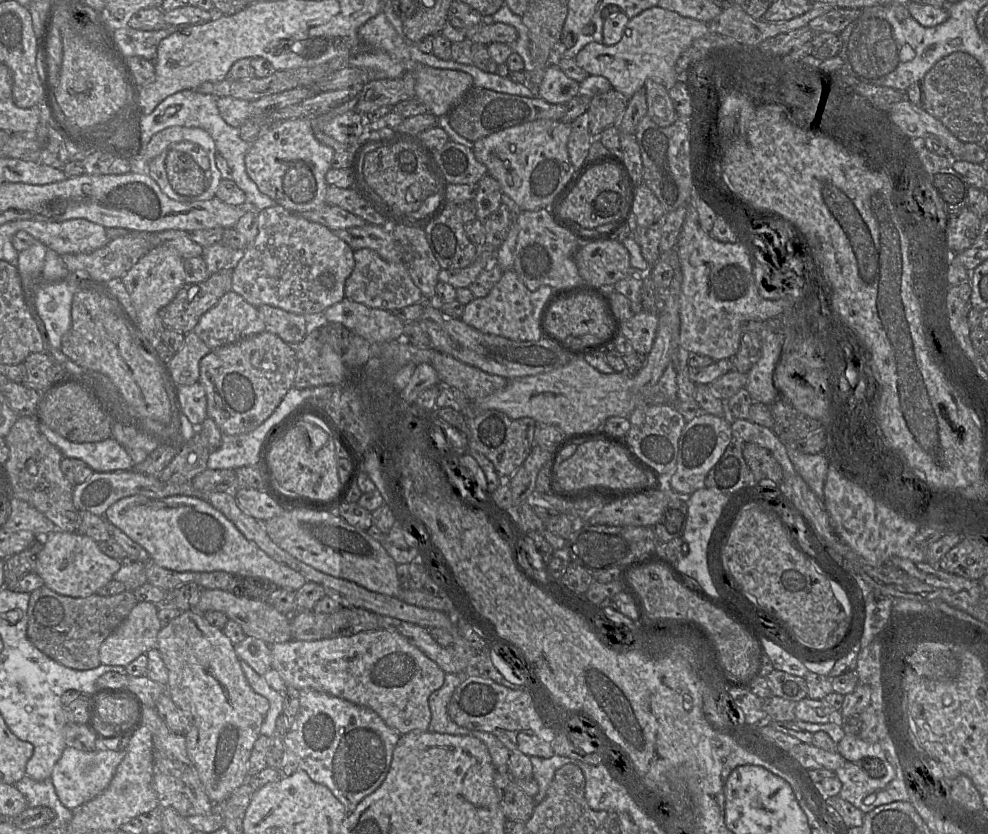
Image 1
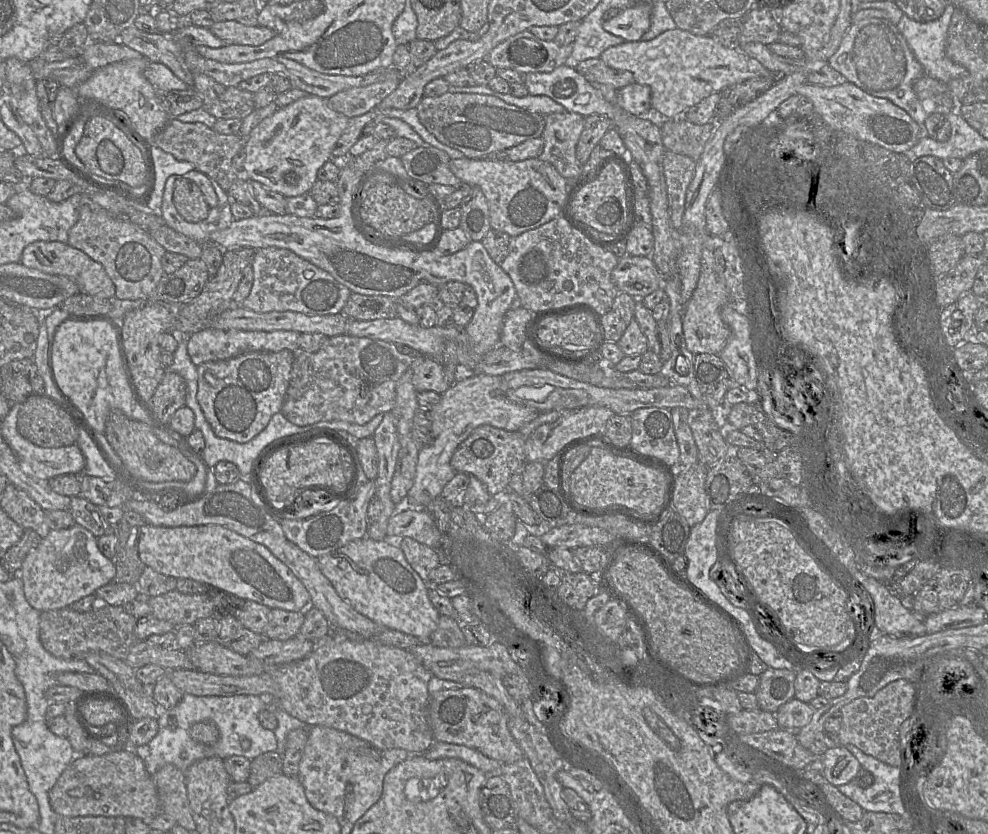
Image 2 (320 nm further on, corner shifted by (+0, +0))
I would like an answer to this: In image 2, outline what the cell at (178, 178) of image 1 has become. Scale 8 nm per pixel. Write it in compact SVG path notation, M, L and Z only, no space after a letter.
M178 178L175 181L173 204L183 219L190 223L205 220L211 209L199 186L187 178Z

